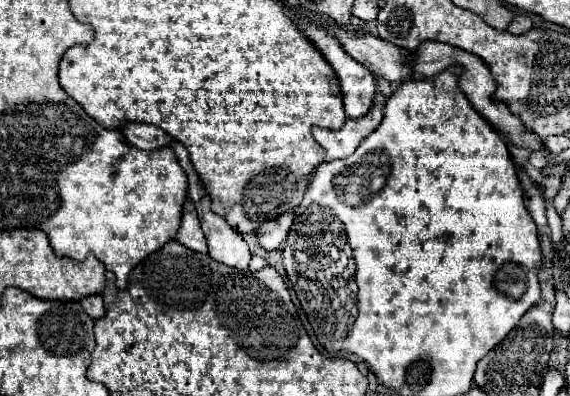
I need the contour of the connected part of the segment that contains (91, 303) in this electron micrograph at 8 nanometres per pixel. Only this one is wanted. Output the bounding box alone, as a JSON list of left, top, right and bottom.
[80,295,104,321]

